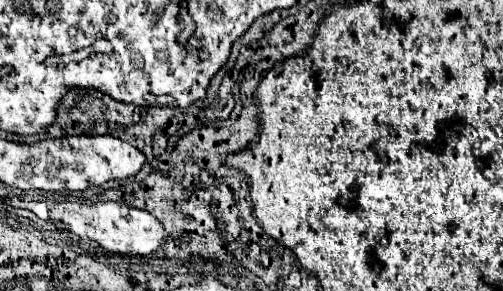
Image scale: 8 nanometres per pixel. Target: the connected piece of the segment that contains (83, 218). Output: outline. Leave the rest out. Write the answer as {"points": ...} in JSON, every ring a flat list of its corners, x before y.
{"points":[[29,200,29,212,49,220,57,232,69,232,75,240,97,240,105,252,119,252,123,255,149,256,155,252,165,238,163,224,149,212,117,204,113,201,99,201,99,204,81,204,81,202,33,202]]}

